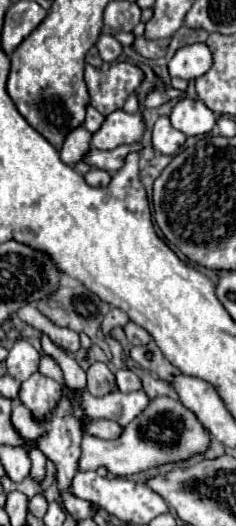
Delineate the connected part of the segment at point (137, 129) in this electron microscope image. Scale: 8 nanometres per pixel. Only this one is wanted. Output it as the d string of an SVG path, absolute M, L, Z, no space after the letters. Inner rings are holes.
M116 110L106 116L100 132L92 134L92 148L112 150L122 144L134 144L142 140L146 130L146 122L142 112L128 114L124 110Z

